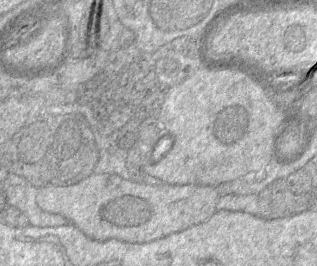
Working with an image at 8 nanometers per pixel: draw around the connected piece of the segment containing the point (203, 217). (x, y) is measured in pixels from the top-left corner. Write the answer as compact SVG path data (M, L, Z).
M92 173L72 185L38 188L36 203L46 212L62 215L91 239L98 241L117 239L131 243L147 243L208 220L217 211L216 205L220 194L216 187L168 183L148 185L144 182L123 179L114 173Z

